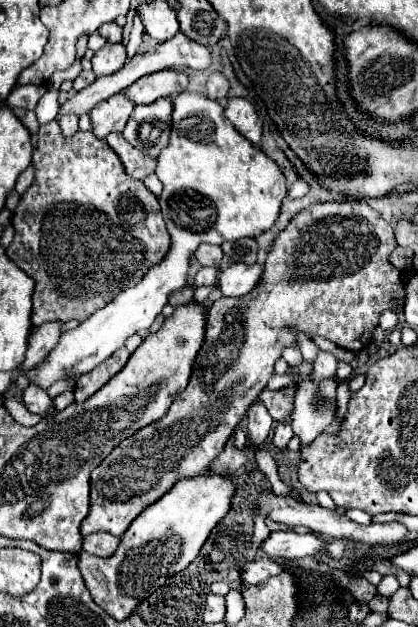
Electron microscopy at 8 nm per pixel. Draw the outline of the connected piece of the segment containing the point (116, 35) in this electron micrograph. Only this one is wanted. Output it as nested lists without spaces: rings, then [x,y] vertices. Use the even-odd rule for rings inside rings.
[[[104,23],[104,25],[98,29],[98,33],[100,33],[106,41],[110,41],[110,43],[120,43],[120,41],[122,41],[122,27],[118,27],[116,23]]]

